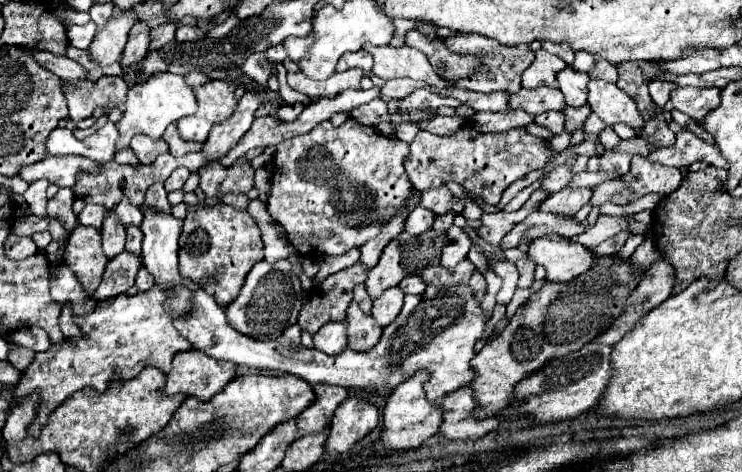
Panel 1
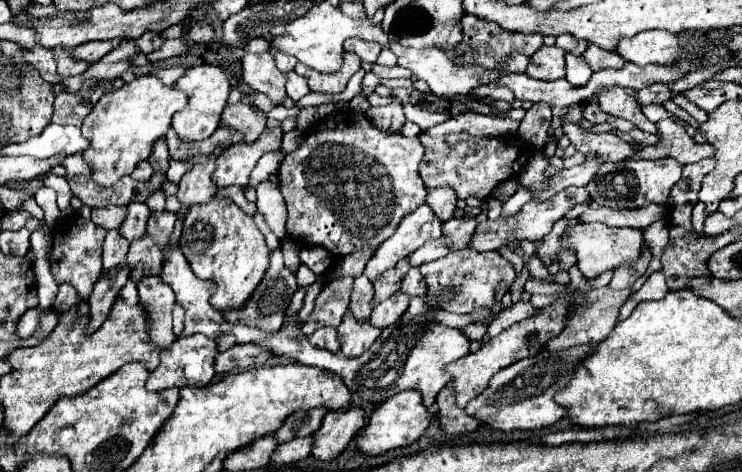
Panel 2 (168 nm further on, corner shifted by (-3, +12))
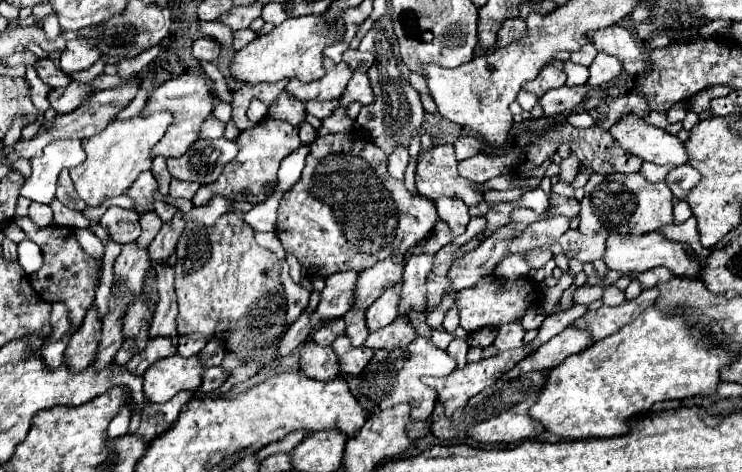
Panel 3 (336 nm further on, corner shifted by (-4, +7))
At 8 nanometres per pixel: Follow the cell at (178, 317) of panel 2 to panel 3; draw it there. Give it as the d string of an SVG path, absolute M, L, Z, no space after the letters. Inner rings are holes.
M178 335L178 353L182 357L190 357L198 353L206 345L206 339L192 339L188 335Z

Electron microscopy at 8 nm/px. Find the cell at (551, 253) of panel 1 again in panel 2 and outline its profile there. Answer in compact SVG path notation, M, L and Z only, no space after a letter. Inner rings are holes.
M575 224L567 234L563 236L563 244L573 248L575 256L579 258L577 266L587 278L597 278L599 274L607 270L615 270L621 264L627 264L631 260L637 260L641 250L645 248L645 238L641 230L635 228L611 228L607 224Z

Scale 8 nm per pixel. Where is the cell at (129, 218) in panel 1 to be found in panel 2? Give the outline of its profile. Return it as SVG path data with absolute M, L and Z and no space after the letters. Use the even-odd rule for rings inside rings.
M131 202L127 206L127 210L129 210L129 214L127 214L127 220L125 220L125 226L121 228L121 232L125 234L125 240L133 242L145 234L145 226L147 226L147 218L149 218L151 210L147 208L147 204L141 204L141 202Z

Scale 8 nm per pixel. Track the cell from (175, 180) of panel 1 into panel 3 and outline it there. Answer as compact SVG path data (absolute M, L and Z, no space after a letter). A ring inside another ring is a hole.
M172 179L170 183L170 195L172 197L184 197L184 199L192 199L194 193L198 191L198 183L188 183L188 181L178 181L178 179Z

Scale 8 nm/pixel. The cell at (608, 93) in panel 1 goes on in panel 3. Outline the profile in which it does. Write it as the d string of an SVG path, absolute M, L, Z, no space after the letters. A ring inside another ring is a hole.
M626 113L610 127L614 139L632 153L650 161L654 165L684 165L688 161L688 153L678 137L648 125L636 113Z

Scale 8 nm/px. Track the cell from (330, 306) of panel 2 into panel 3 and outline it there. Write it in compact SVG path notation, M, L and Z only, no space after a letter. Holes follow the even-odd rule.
M334 319L334 321L330 321L330 323L324 323L318 331L314 331L312 339L314 339L318 345L326 347L326 345L332 345L332 341L334 341L338 335L342 335L344 329L346 329L344 319Z

